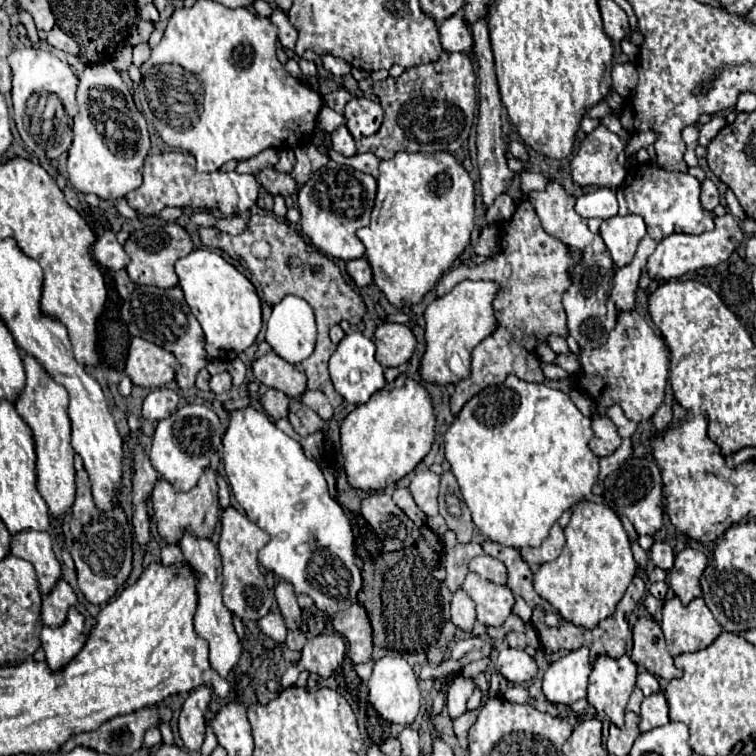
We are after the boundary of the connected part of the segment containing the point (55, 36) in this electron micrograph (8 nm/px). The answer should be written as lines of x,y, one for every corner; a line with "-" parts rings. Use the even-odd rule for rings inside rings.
53,27
53,29
47,33
47,43
49,43
51,47
55,47
57,51
67,53
67,55
77,55
77,53
79,53
77,43
75,43
67,33
63,33
59,27

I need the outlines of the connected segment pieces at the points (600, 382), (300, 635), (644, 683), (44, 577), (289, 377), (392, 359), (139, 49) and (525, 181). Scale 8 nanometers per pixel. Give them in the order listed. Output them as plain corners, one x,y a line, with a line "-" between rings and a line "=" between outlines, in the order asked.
619,311
617,325
609,333
609,339
597,349
579,351
581,371
579,375
567,373
565,369
543,363
543,375
551,381
575,379
575,389
585,393
591,399
591,417
605,417
607,407
619,405
627,419
641,423
653,417
653,413
663,403
665,383
667,383
667,347
659,335
647,325
647,321
633,311
=
300,629
288,631
285,644
289,649
301,652
306,642
307,637
=
643,671
637,675
637,687
643,691
643,695
651,695
653,691
659,691
659,683
657,683
657,677
651,675
649,671
=
37,531
19,533
11,541
11,553
15,557
33,563
41,595
49,595
49,591
53,591
57,581
63,577
61,565
53,553
49,533
37,533
=
273,351
255,359
251,363
251,371
257,381
261,381
267,387
279,389
293,399
299,399
303,395
303,391
307,389
305,387
305,373
295,369
291,363
287,363
285,359
281,359
=
383,323
375,331
375,345
375,359
381,363
381,367
397,367
411,359
417,341
407,325
=
141,43
141,45
135,45
133,47
133,65
141,65
141,63
145,63
147,61
147,57
151,55
151,47
149,47
149,43
=
526,172
521,175
519,191
521,192
521,200
526,199
526,195
534,190
542,191
548,183
548,179
541,173

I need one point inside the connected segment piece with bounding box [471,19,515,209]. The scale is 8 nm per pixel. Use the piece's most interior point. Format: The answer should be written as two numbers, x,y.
496,178

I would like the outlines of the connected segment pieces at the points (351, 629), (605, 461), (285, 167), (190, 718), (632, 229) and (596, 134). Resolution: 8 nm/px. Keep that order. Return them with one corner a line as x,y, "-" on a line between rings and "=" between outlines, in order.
359,603
349,605
345,611
333,615
335,631
347,639
349,657
353,663
369,663
373,653
371,623
365,609
=
623,439
621,447
613,455
603,457
599,461
599,481
603,481
609,473
613,473
629,455
631,455
631,439
=
285,149
283,153
281,153
281,159
279,159
279,163
275,165
275,169
277,171
291,171
293,169
293,163
295,163
295,155
293,155
293,149
=
201,685
199,689
191,691
187,701
183,703
179,715
179,733
187,749
201,749
201,743
205,739
205,715
209,711
211,693
211,687
=
615,215
605,219
599,229
599,235
617,267
623,267
633,259
645,233
645,221
639,215
=
599,125
589,133
577,155
571,159
571,175
577,185
595,185
617,189
625,181
626,170
617,170
619,155
625,149
625,141

